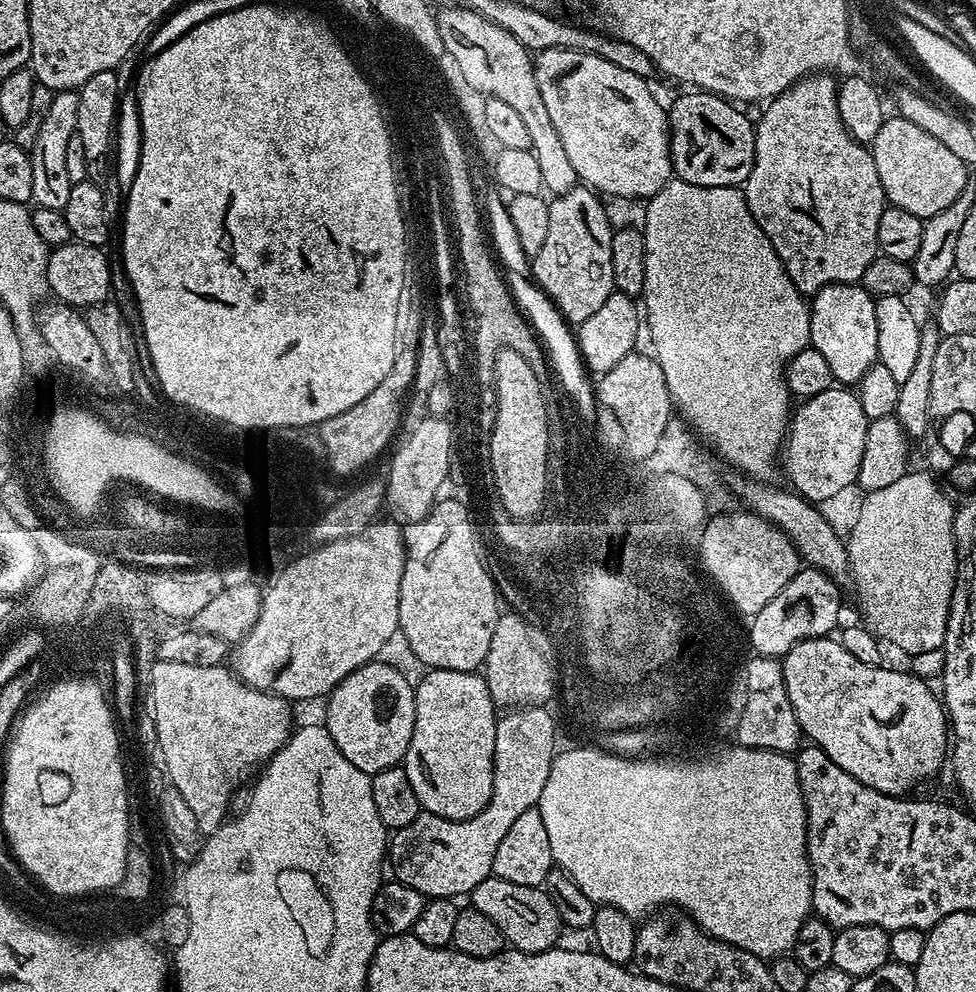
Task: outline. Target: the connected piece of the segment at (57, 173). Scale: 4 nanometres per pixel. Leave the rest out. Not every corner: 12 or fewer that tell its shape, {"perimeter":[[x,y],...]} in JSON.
{"perimeter":[[76,90],[55,93],[30,151],[31,203],[63,212]]}

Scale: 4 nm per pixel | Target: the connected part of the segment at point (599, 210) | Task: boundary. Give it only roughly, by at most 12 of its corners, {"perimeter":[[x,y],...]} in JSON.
{"perimeter":[[587,186],[548,205],[530,260],[572,326],[614,291],[614,224]]}

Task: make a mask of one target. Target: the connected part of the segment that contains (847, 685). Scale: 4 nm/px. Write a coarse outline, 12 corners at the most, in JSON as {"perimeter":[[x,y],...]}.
{"perimeter":[[836,638],[782,658],[790,706],[887,796],[945,767],[941,697]]}

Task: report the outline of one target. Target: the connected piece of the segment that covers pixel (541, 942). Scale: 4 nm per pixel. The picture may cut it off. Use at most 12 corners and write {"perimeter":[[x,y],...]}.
{"perimeter":[[490,875],[470,894],[518,952],[548,952],[564,930],[543,887]]}

